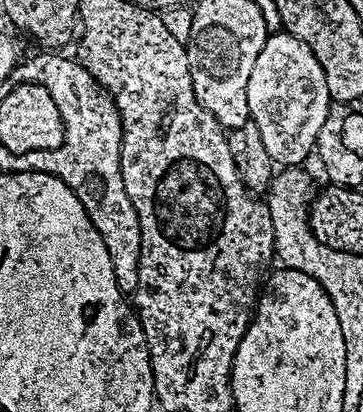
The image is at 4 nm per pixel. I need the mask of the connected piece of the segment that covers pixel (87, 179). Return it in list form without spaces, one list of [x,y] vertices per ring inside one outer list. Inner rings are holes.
[[[80,62],[75,66],[75,86],[83,104],[89,110],[89,136],[93,132],[93,144],[85,142],[83,156],[75,156],[75,164],[63,164],[63,168],[48,168],[46,173],[57,176],[83,202],[83,210],[87,210],[87,218],[99,230],[103,238],[103,246],[107,246],[107,254],[111,254],[111,266],[115,270],[115,282],[122,294],[132,294],[137,289],[137,259],[141,253],[141,231],[135,214],[135,206],[131,206],[131,198],[127,198],[127,190],[123,190],[123,174],[121,173],[121,119],[115,102],[109,93],[97,83]]]

